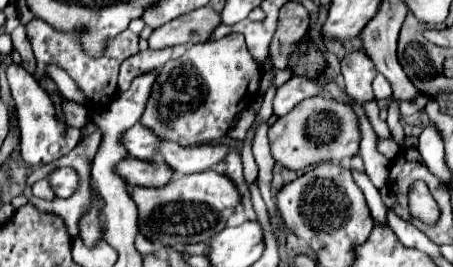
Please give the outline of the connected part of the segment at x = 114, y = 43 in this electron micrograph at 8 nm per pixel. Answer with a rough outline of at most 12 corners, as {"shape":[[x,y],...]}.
{"shape":[[44,21],[26,25],[34,79],[58,65],[74,79],[90,111],[114,101],[118,67],[138,53],[130,29],[92,61],[80,45]]}

